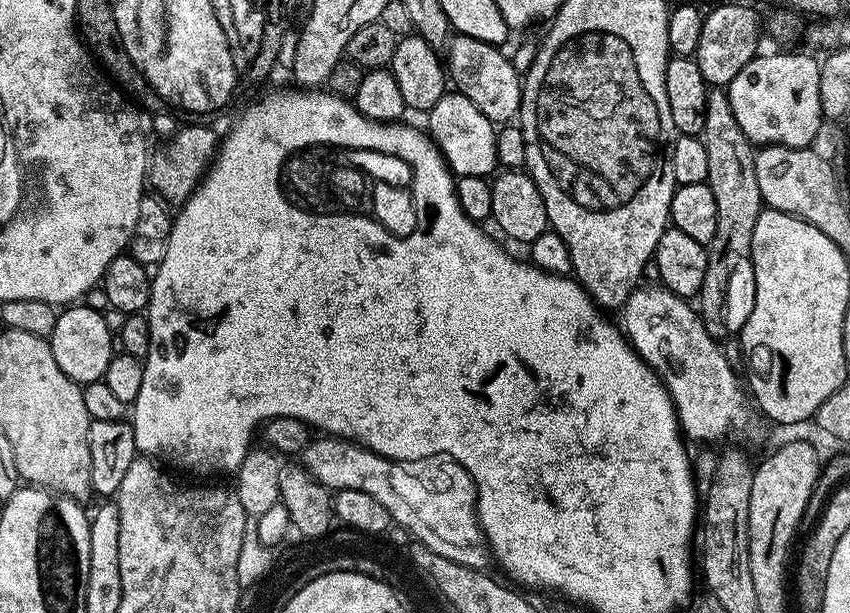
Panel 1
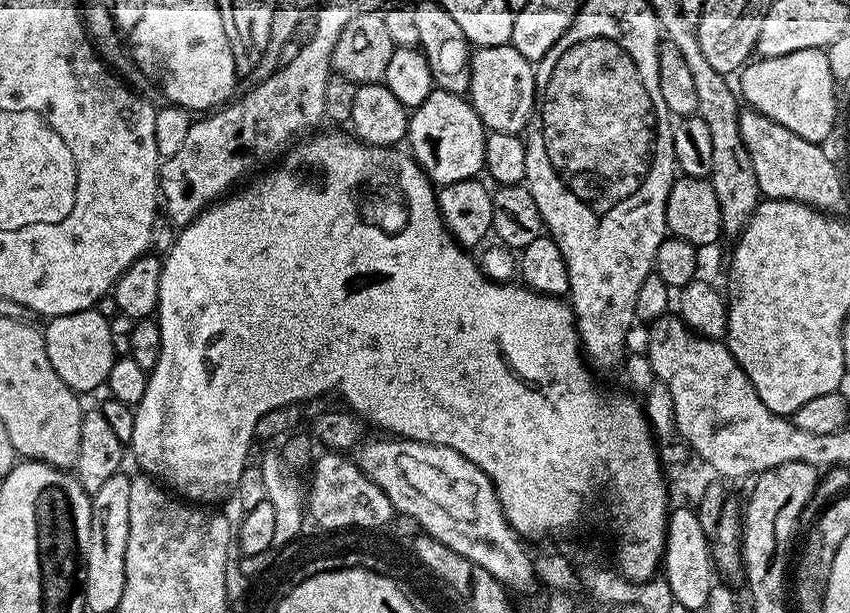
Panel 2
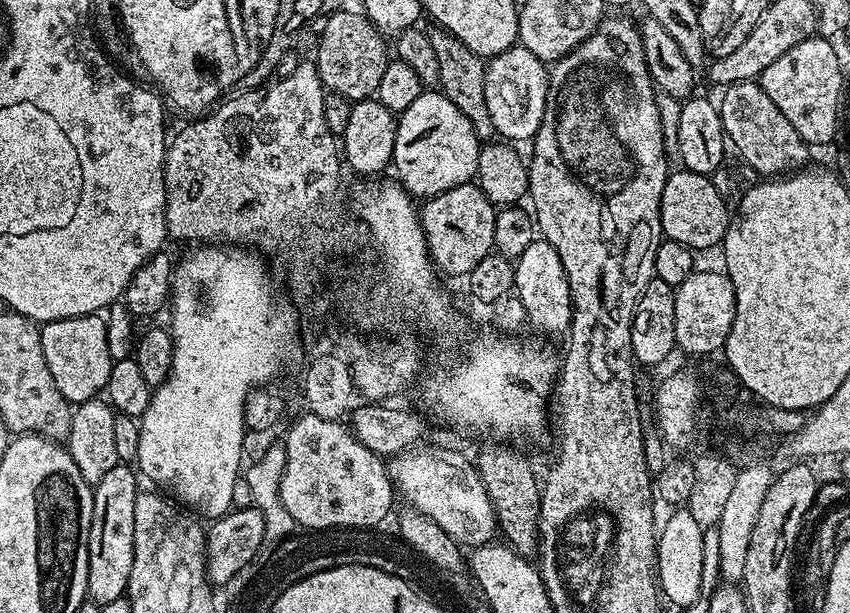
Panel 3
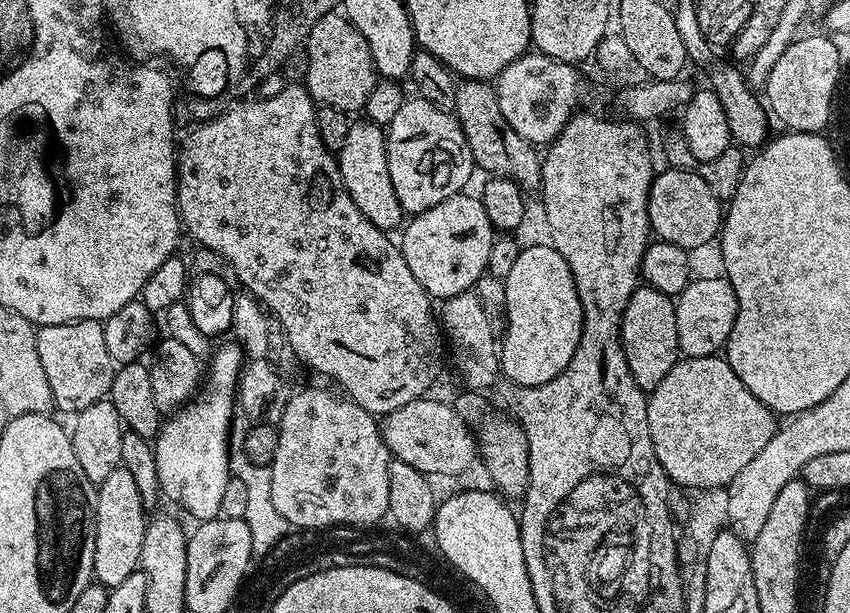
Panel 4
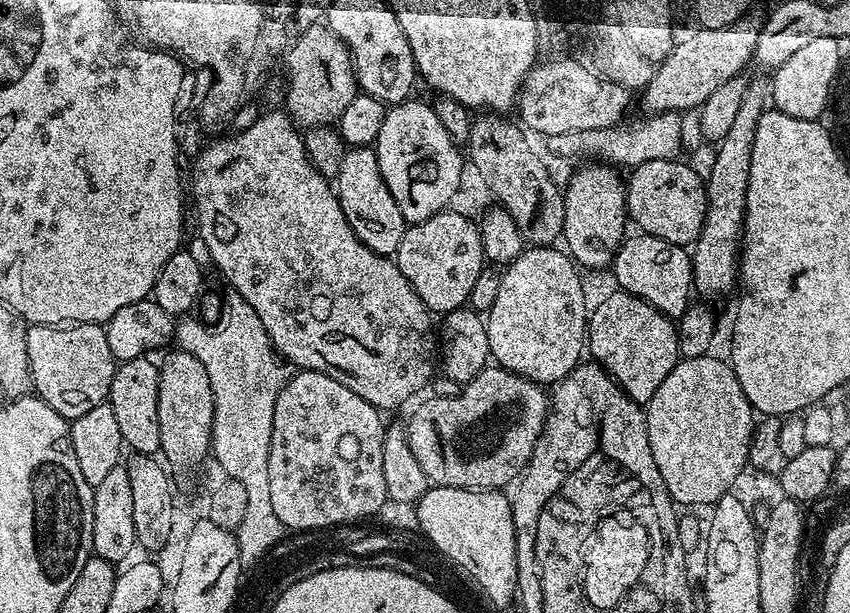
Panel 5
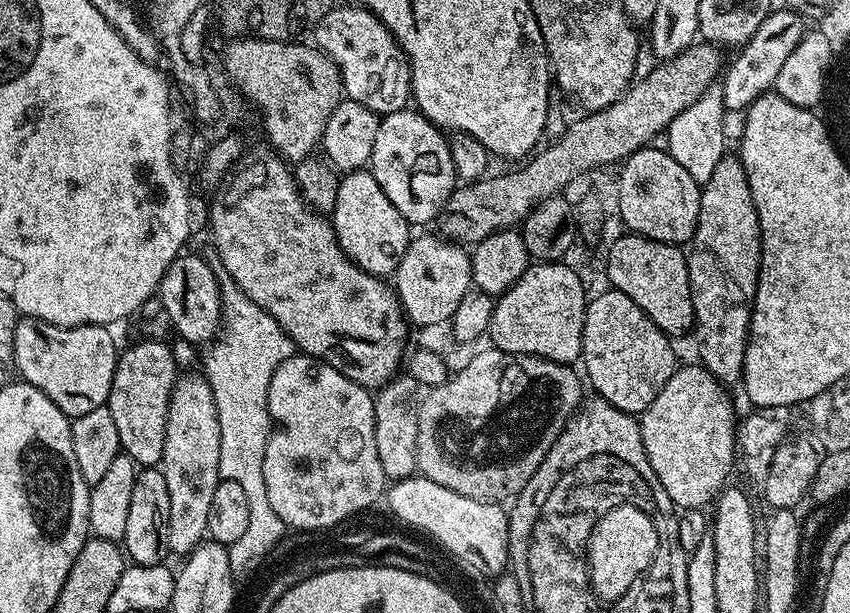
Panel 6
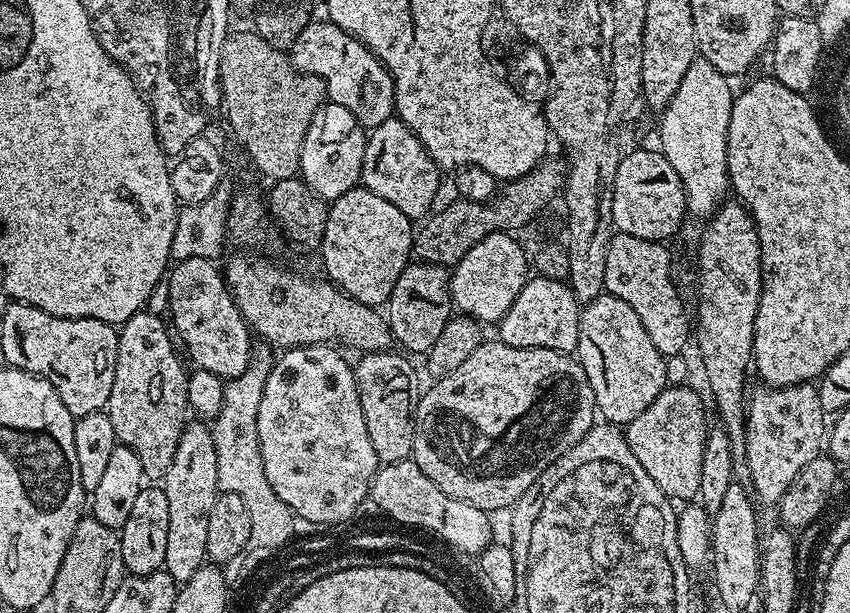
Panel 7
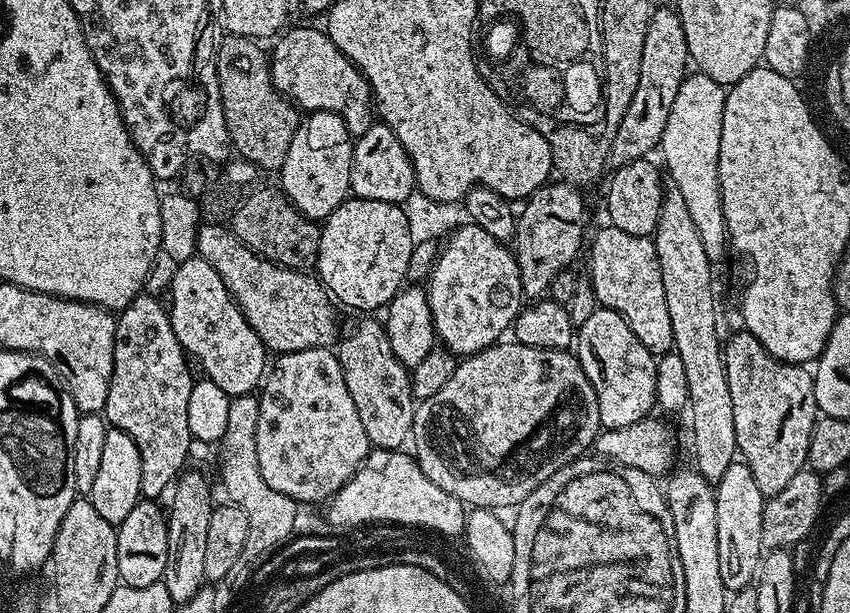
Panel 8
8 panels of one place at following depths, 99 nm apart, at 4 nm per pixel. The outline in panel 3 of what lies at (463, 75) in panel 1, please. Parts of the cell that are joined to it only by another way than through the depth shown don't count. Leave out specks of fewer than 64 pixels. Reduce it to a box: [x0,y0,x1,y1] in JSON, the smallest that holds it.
[486,46,549,142]

